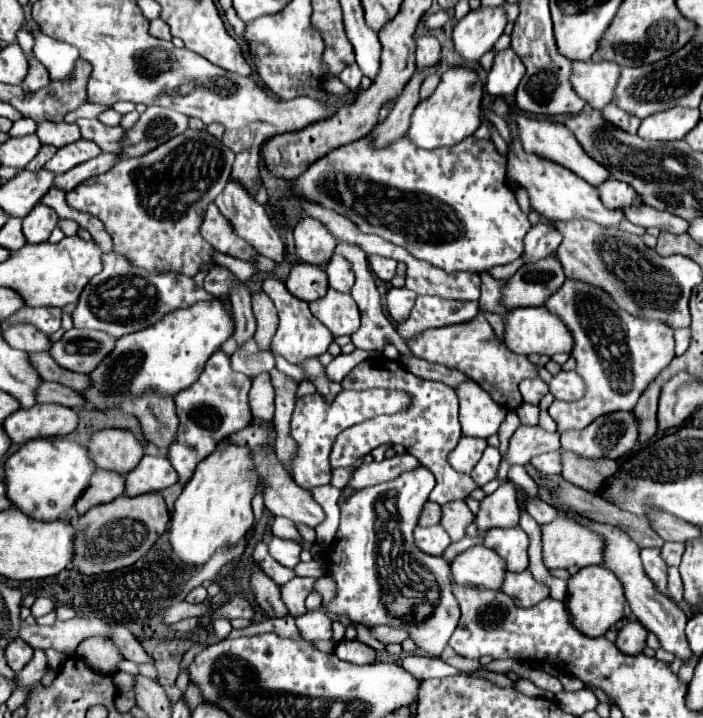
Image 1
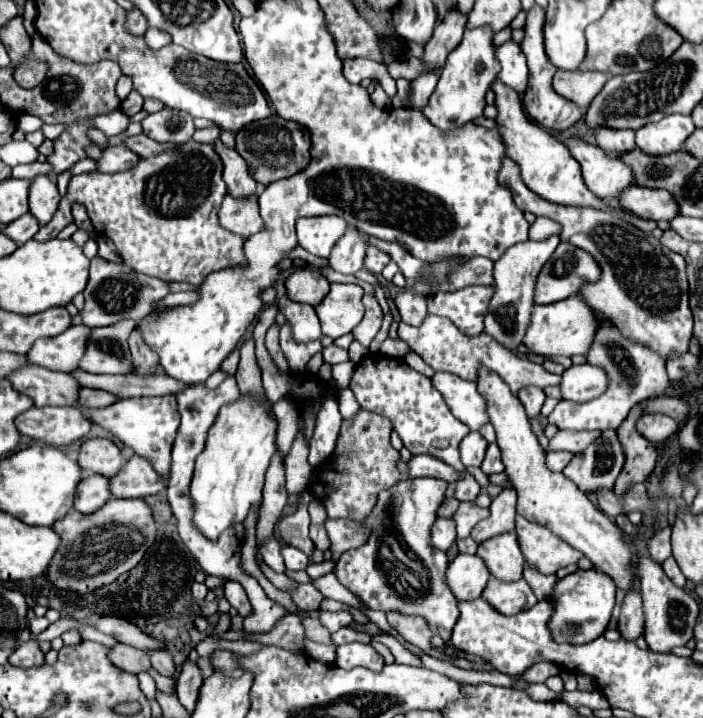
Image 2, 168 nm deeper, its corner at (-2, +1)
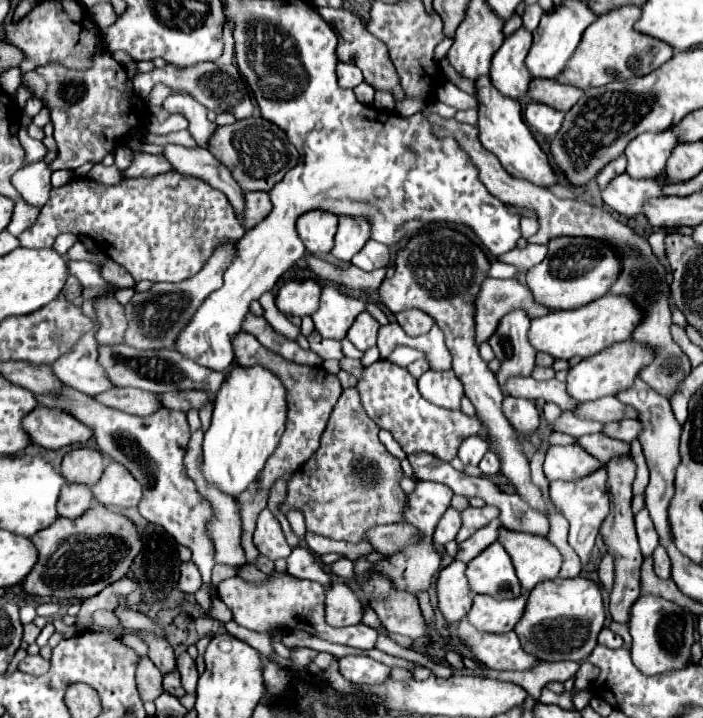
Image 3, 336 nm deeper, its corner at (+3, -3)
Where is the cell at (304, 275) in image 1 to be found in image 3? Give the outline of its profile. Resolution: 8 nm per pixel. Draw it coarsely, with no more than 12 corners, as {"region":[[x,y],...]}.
{"region":[[290,280],[276,294],[286,316],[312,316],[320,284]]}

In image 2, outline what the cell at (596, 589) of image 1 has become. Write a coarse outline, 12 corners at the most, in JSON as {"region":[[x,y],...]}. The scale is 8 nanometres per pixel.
{"region":[[597,568],[557,582],[549,628],[555,642],[599,638],[615,582]]}

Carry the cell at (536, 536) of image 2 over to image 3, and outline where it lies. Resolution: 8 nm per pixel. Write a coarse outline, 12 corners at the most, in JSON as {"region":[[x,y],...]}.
{"region":[[500,528],[524,592],[558,578],[548,538]]}

